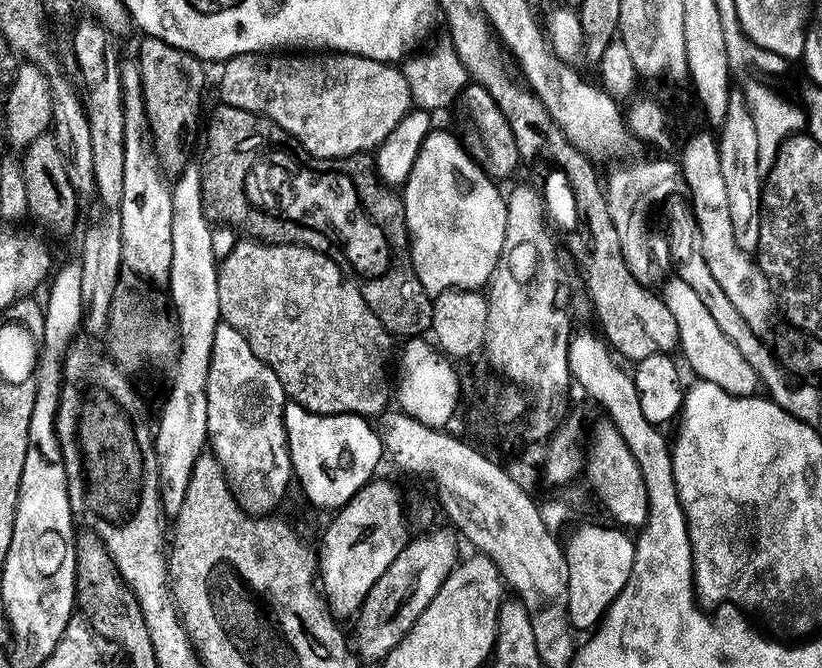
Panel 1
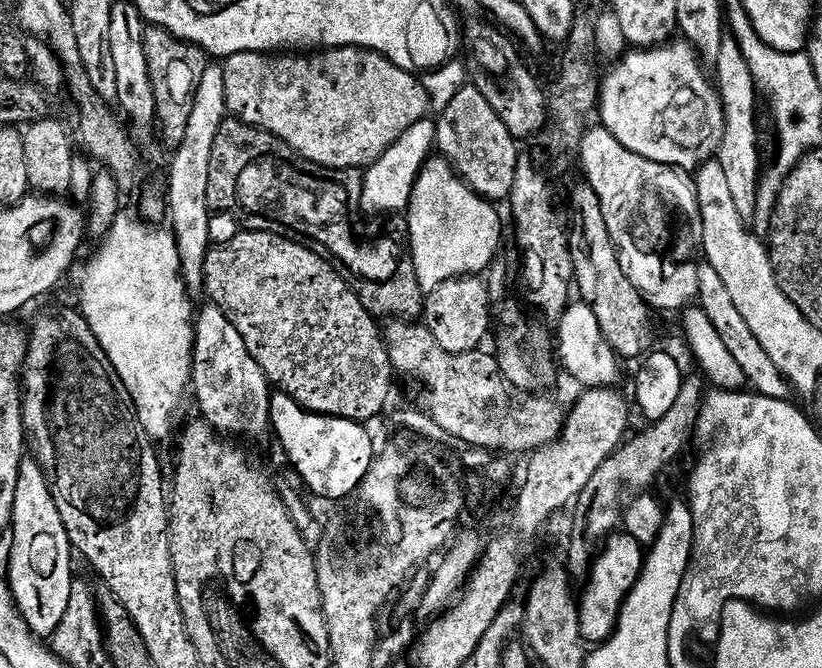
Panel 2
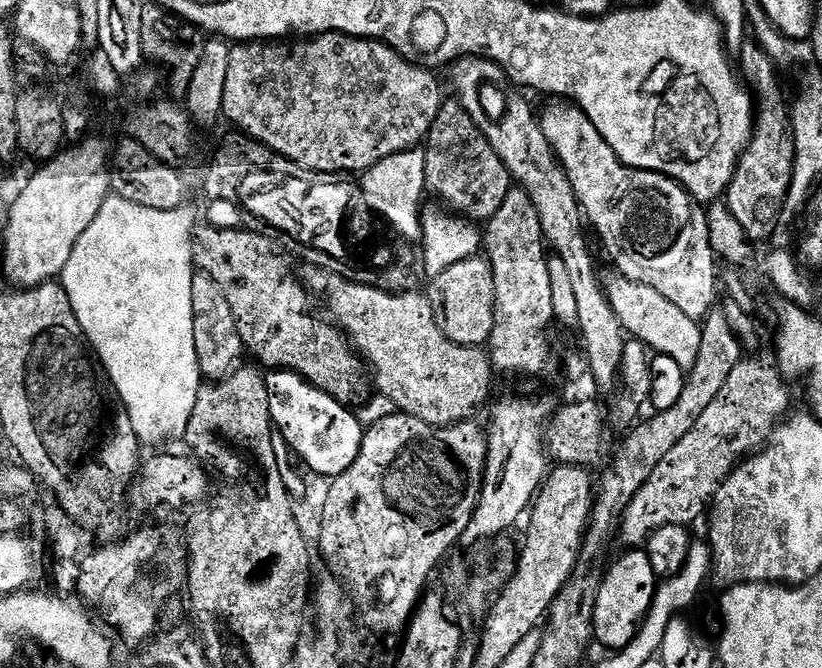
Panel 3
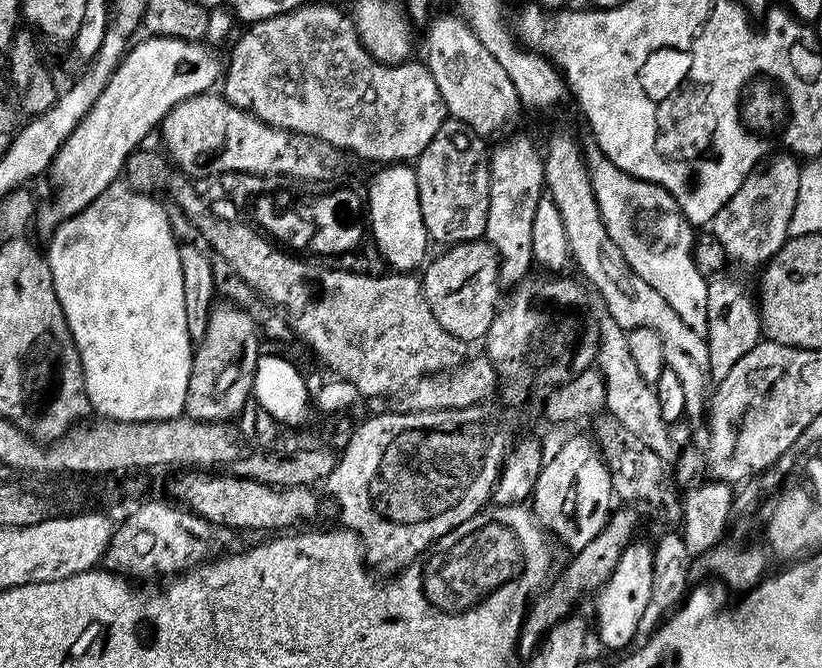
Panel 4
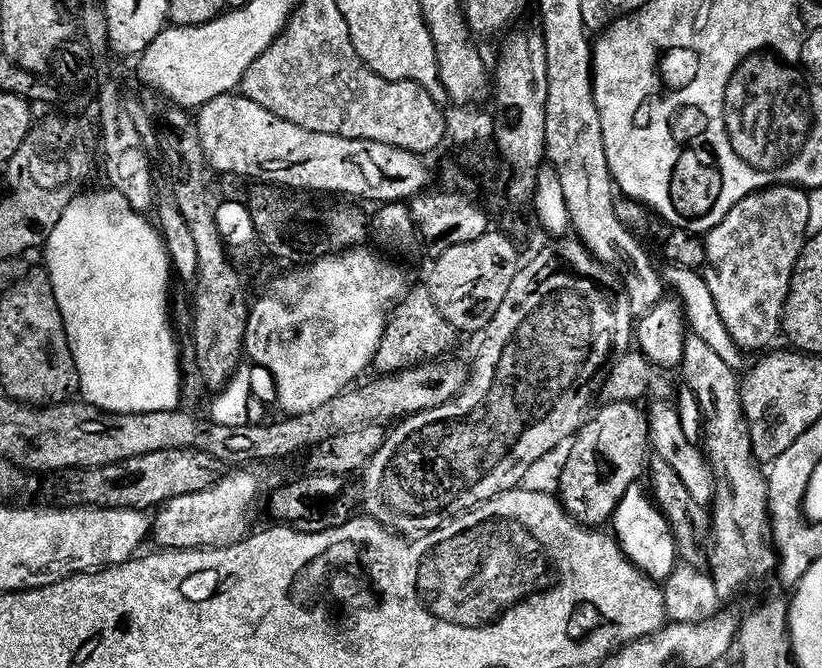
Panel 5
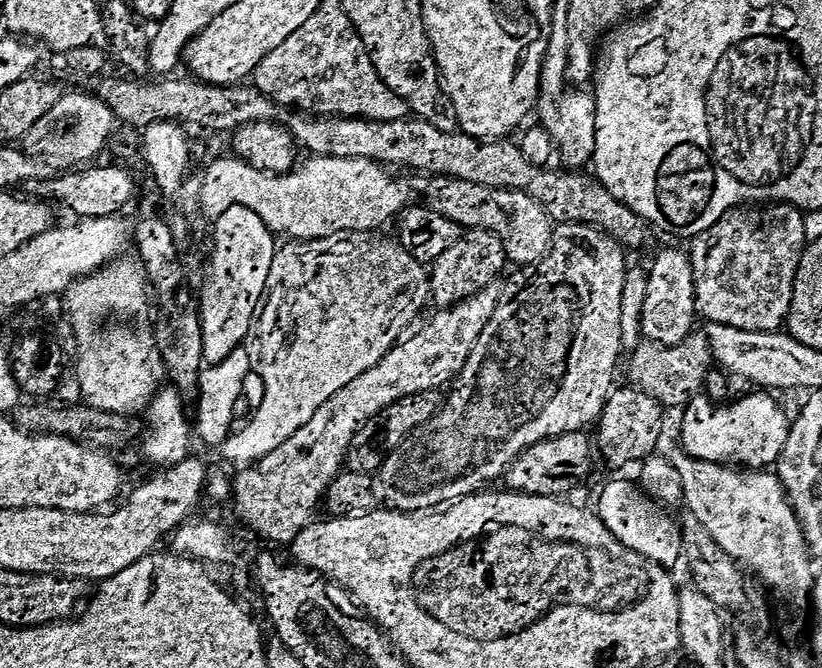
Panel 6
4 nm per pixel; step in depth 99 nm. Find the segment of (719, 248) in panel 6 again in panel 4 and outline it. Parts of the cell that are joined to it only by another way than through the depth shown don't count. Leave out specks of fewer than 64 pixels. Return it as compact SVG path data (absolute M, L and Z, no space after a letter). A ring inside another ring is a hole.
M791 154L778 156L769 159L763 170L757 170L748 177L742 190L734 194L732 201L710 225L711 235L723 248L725 257L744 268L763 269L788 245L790 239L788 231L794 222L802 190L802 164ZM724 278L713 279L708 286L710 322L706 337L710 352L710 366L712 367L711 379L716 382L724 380L726 374L730 374L730 370L734 370L734 366L738 366L738 362L742 362L742 358L746 358L746 354L750 354L750 350L754 350L761 344L764 336L764 323L760 320L760 305L754 295L753 285L751 288L744 280L720 279Z

